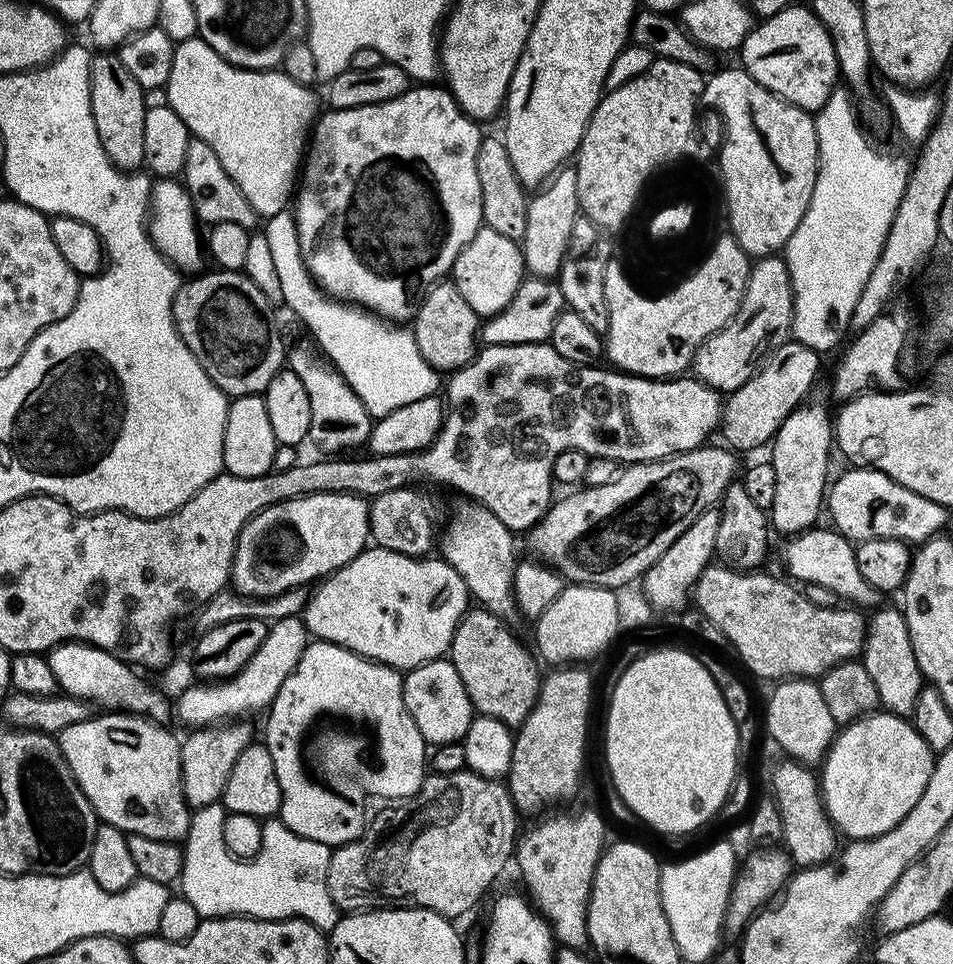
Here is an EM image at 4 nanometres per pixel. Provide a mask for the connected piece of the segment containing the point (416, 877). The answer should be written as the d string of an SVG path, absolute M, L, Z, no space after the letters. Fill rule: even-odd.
M455 772L454 774L428 774L424 777L424 784L415 796L405 799L404 816L400 812L388 812L381 818L380 824L376 824L368 831L363 833L361 839L351 840L349 844L341 844L335 849L330 858L330 866L328 867L328 889L330 890L330 898L335 902L337 908L345 913L362 912L374 908L425 908L431 912L437 912L439 916L447 916L449 918L457 918L463 912L468 912L487 892L488 887L495 882L503 870L514 856L514 849L518 839L518 827L516 828L516 819L518 813L511 794L508 793L507 783L500 780L491 780L485 776L479 776L476 772Z

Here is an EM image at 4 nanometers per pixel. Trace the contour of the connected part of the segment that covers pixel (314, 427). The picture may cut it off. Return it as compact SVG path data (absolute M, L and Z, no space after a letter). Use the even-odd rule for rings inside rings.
M304 346L292 347L286 356L289 371L301 379L310 399L309 443L324 451L325 455L340 454L346 448L363 447L372 432L373 419L363 406L354 389L329 363L312 356Z

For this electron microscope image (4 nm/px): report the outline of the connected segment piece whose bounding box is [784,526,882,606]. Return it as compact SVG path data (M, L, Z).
M813 527L787 541L789 543L784 550L784 562L789 572L787 575L804 584L826 586L826 590L834 590L834 594L841 601L851 602L856 606L876 603L879 605L881 603L879 600L882 600L881 593L877 592L874 586L870 586L870 582L866 582L866 578L862 578L862 574L858 574L858 562L853 541L849 540L847 536L841 536L835 530L820 527Z

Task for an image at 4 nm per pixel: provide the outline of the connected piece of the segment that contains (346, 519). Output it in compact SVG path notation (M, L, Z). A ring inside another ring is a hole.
M348 492L280 500L242 526L232 559L230 584L249 596L267 598L327 577L356 558L369 543L369 501Z

